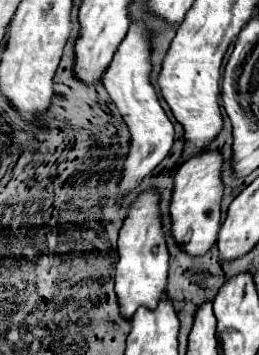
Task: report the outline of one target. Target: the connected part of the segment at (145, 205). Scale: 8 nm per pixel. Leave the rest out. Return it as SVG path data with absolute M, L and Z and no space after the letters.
M155 188L137 196L129 210L129 216L119 232L119 262L115 268L115 294L119 302L119 312L123 318L131 320L139 306L155 310L161 296L165 294L165 278L169 268L169 252L165 246L165 236L159 218L159 194Z

